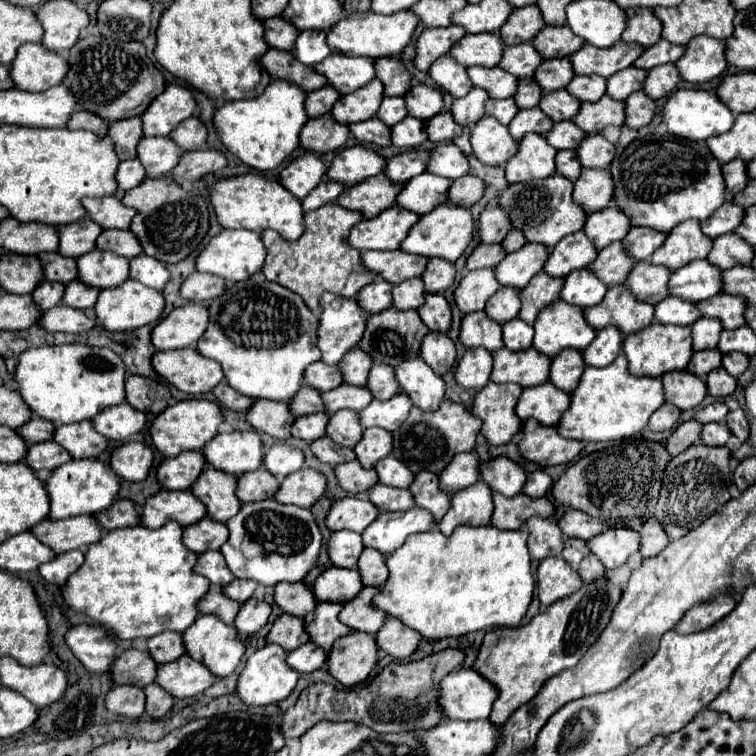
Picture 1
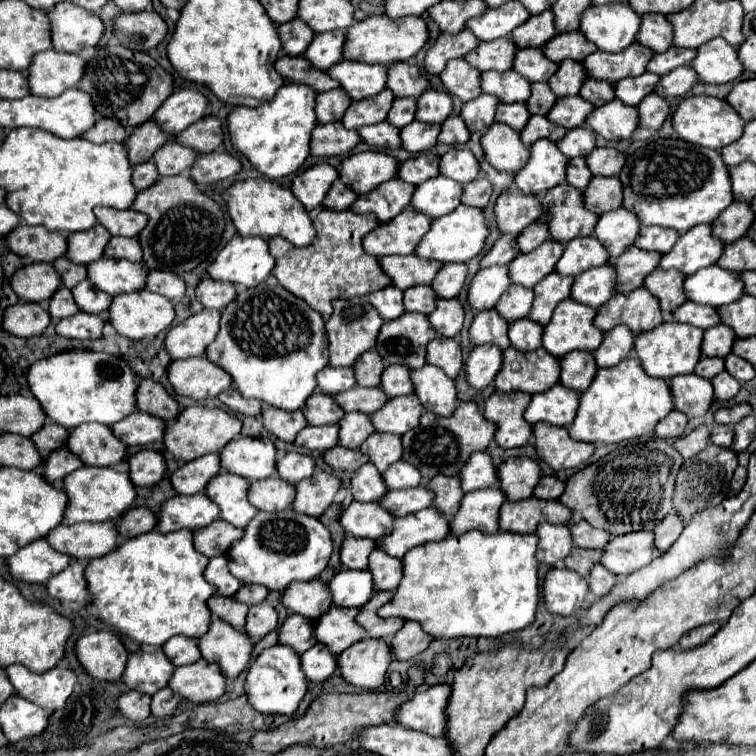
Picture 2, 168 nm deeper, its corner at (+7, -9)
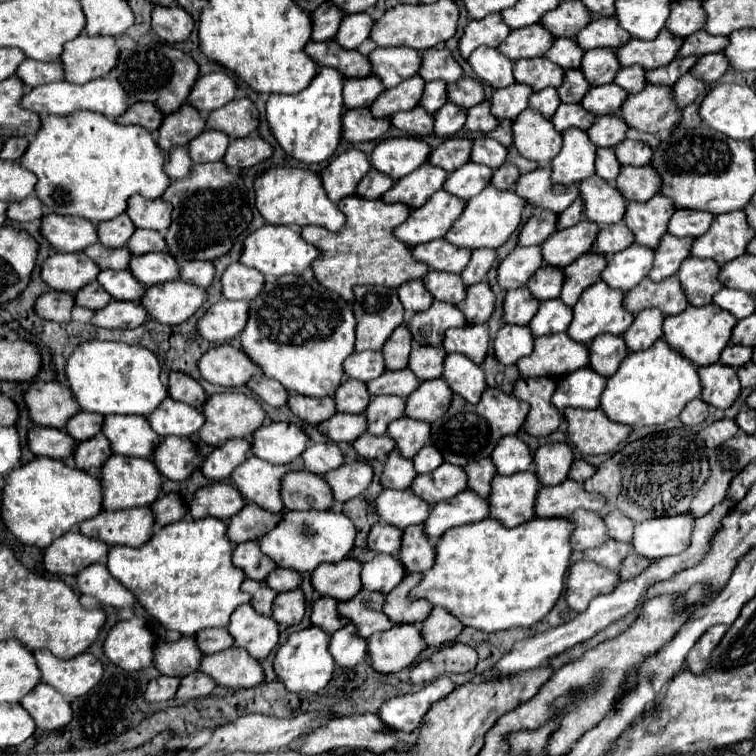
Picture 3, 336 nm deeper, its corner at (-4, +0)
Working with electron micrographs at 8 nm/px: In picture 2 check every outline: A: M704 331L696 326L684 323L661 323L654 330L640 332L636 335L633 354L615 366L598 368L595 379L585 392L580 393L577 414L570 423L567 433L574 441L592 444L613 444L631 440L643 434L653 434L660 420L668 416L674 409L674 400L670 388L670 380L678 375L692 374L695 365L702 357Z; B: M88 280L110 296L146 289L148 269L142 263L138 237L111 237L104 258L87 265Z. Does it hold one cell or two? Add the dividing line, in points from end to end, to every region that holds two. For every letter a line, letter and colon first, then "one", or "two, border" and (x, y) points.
A: two, border (633, 354), (640, 360), (646, 373), (669, 381)
B: two, border (104, 257), (123, 258), (141, 263)

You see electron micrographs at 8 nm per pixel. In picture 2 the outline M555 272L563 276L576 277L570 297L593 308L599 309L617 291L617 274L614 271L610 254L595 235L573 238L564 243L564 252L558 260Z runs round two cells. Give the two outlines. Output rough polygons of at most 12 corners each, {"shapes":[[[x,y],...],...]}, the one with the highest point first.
{"shapes":[[[595,235],[564,243],[555,272],[576,277],[607,261]],[[611,261],[576,276],[570,297],[599,309],[617,291]]]}

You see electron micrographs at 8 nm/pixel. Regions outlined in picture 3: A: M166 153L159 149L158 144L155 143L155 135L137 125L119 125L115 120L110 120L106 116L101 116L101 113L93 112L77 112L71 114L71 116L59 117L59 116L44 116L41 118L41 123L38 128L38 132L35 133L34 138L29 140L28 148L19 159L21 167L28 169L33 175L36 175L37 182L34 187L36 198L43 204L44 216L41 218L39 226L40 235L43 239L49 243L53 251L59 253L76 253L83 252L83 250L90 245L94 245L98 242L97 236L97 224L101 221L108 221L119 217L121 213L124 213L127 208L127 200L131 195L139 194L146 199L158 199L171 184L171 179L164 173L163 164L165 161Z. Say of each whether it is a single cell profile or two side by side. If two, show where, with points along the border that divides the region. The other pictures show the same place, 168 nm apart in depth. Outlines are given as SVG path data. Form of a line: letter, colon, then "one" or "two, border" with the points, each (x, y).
A: two, border (46, 213), (56, 212), (60, 215), (82, 216), (96, 225)

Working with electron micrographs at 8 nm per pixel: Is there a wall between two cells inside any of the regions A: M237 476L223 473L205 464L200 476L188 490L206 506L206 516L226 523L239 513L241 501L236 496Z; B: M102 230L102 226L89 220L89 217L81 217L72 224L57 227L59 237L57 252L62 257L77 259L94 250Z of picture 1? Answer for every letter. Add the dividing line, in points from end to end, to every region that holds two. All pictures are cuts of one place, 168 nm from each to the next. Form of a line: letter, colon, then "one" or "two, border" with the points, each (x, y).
A: one
B: one

